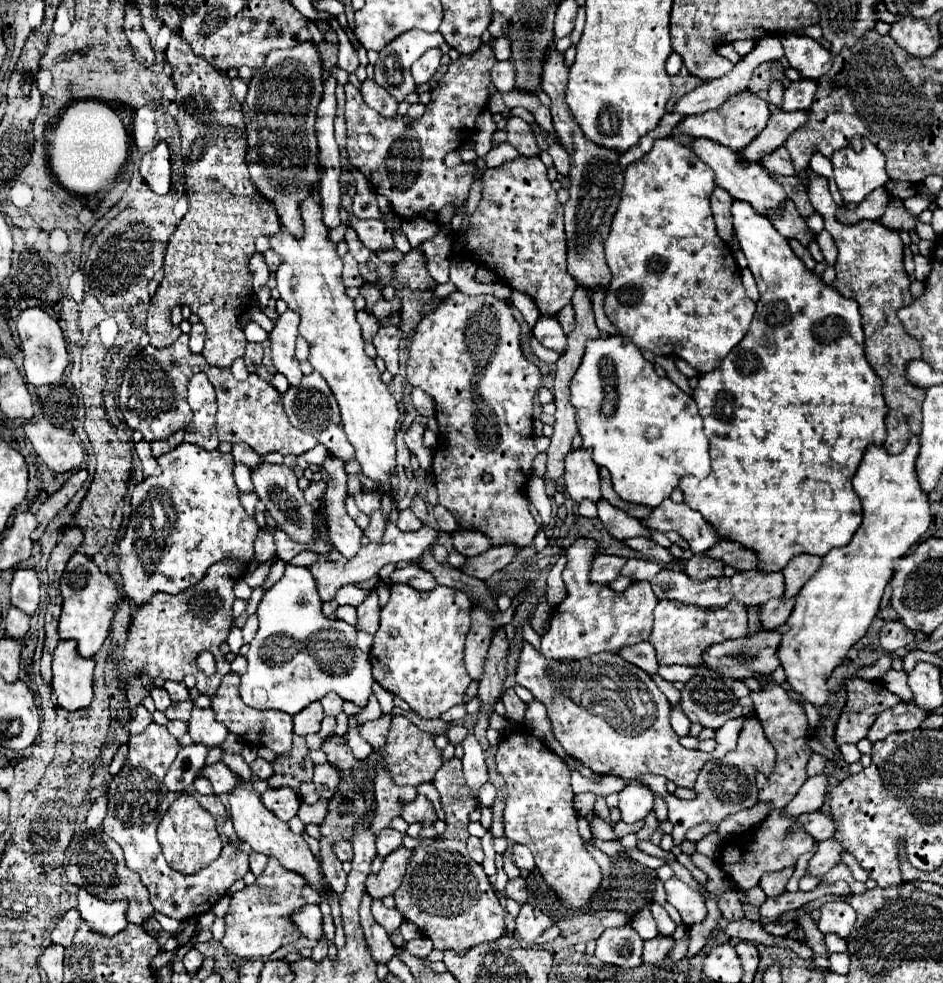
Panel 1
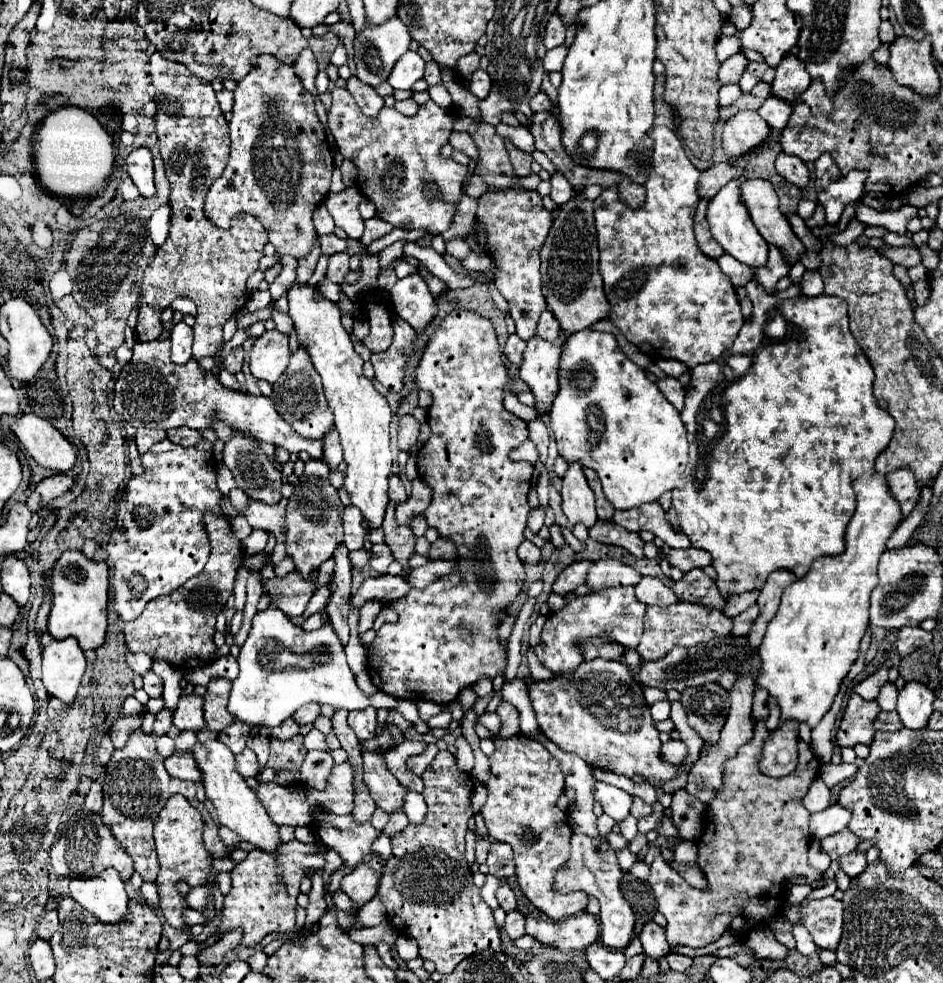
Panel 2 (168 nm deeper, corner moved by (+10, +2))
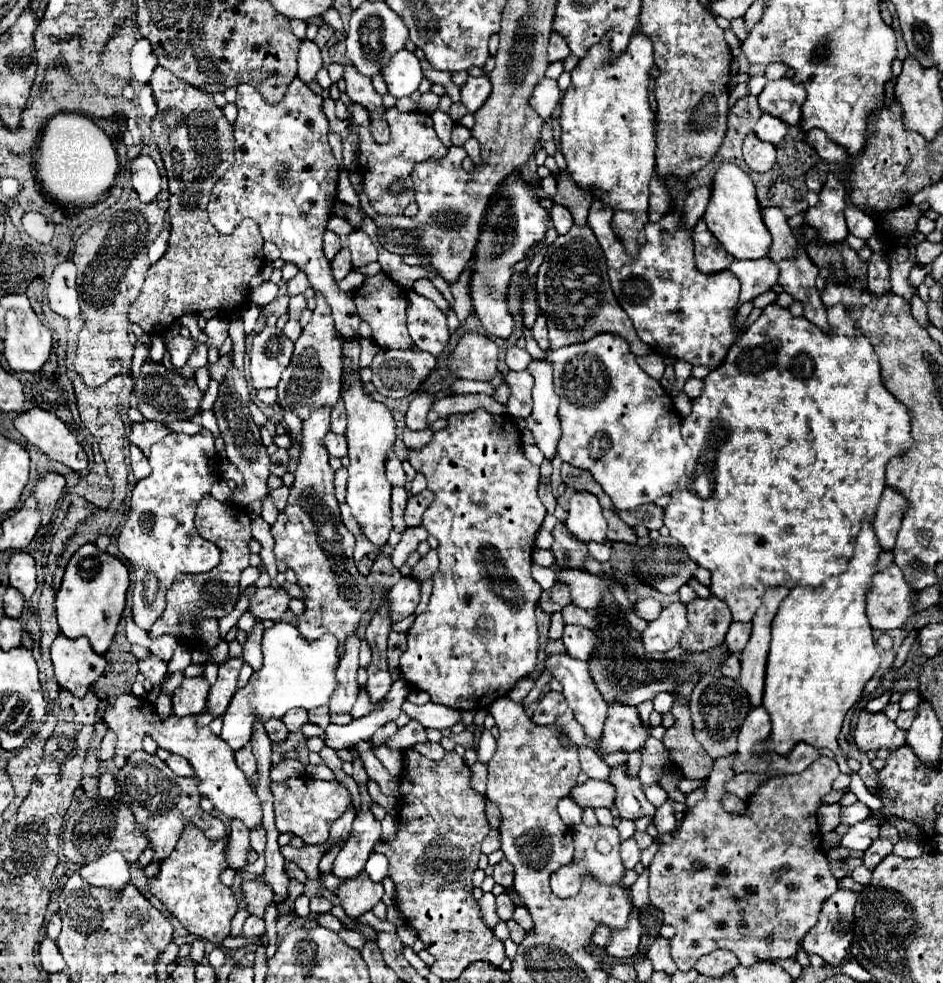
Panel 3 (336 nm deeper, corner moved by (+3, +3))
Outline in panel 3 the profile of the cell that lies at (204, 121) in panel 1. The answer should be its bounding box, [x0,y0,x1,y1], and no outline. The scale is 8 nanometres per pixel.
[129,67,263,335]

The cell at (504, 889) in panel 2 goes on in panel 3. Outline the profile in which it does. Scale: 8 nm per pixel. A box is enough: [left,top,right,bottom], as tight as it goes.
[497,893,513,921]

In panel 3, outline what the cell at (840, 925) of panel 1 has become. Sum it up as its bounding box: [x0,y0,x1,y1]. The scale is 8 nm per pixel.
[805,891,857,965]

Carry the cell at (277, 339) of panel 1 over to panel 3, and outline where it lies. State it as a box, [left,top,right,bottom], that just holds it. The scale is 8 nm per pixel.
[251,327,293,389]

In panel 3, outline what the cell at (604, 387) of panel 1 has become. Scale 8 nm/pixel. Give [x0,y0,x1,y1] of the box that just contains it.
[547,333,691,509]

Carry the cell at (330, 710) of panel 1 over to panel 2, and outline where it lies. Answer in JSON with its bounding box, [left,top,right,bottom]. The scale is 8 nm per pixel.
[292,702,320,724]

